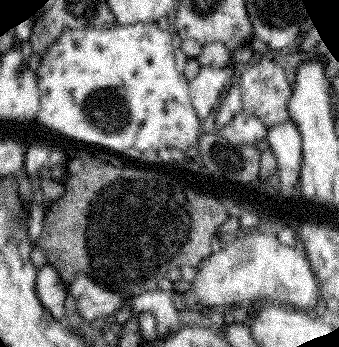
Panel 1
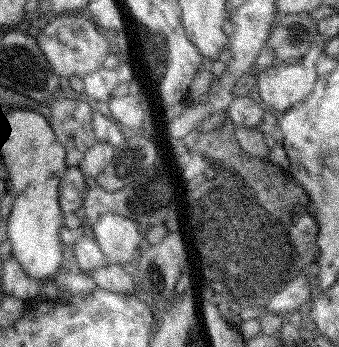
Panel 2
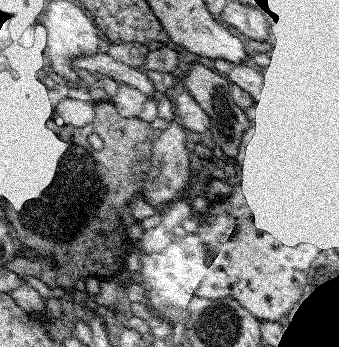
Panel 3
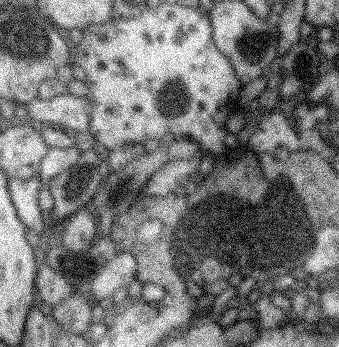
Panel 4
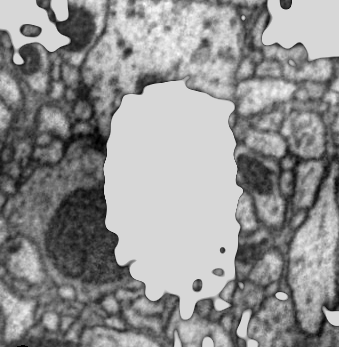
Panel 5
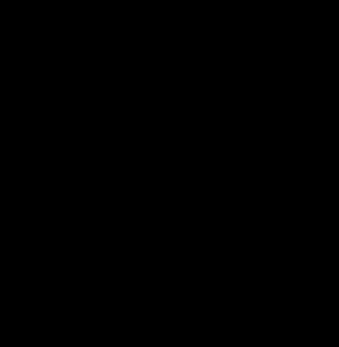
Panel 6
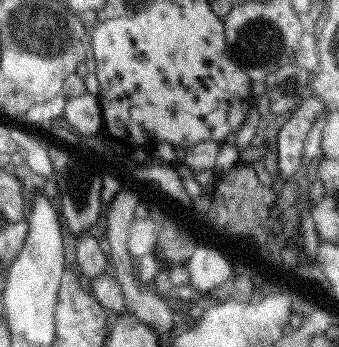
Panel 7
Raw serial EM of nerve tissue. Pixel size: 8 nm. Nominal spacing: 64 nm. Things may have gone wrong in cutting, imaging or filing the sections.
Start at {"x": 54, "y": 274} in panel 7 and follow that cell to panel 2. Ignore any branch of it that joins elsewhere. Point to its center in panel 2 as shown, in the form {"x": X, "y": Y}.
{"x": 37, "y": 158}

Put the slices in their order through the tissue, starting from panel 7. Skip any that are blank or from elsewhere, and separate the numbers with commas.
7, 3, 5, 4, 1, 2

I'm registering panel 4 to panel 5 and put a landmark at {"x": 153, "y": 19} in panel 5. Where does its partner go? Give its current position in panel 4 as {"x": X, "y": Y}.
{"x": 170, "y": 42}

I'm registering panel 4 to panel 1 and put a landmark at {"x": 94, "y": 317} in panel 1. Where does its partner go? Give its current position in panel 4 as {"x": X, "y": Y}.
{"x": 330, "y": 269}

